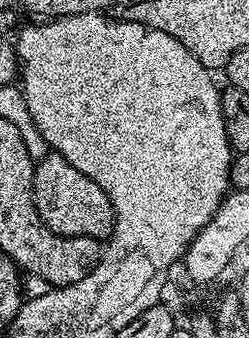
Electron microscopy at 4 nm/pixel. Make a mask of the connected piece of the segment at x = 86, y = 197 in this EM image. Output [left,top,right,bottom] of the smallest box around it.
[33,153,113,241]

